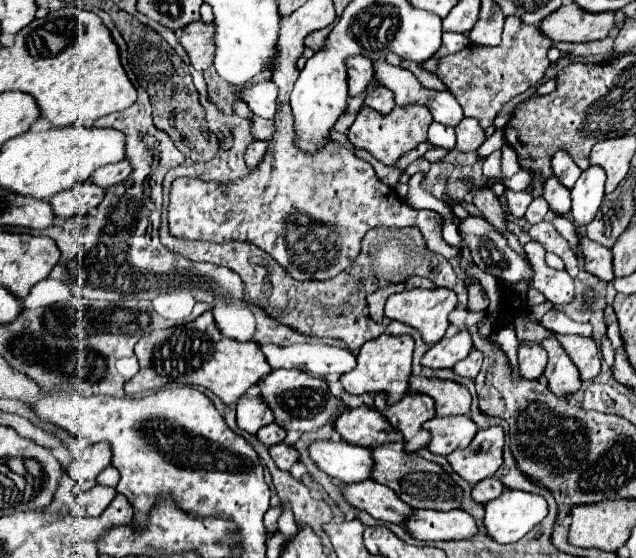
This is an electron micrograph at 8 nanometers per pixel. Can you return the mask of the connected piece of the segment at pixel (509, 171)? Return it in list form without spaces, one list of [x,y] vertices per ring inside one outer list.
[[[503,145],[501,151],[503,151],[503,157],[501,157],[501,175],[503,177],[513,177],[519,171],[517,153],[513,153],[513,149],[509,149],[509,145]]]

